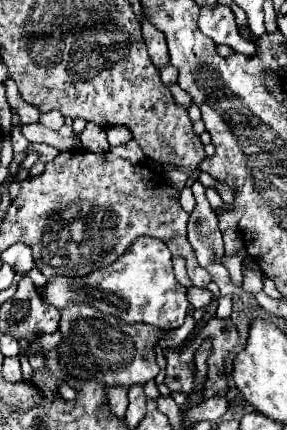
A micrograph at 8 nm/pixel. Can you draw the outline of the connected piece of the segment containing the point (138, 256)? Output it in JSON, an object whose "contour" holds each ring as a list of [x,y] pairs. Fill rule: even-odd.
{"contour":[[[141,236],[139,240],[135,240],[135,244],[131,244],[115,264],[81,278],[53,276],[37,292],[47,306],[53,306],[57,310],[67,308],[69,304],[91,304],[101,312],[129,324],[143,322],[159,326],[163,330],[179,328],[185,320],[189,306],[185,288],[175,280],[171,252],[167,244],[149,236]]]}

